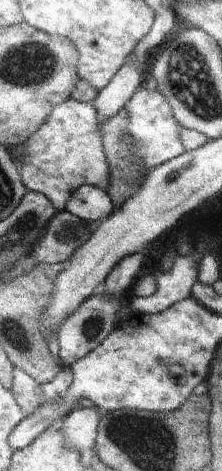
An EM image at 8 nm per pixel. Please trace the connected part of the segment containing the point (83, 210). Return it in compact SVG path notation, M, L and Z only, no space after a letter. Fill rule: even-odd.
M83 185L69 195L64 211L89 222L104 220L111 216L114 207L106 191L91 185Z

